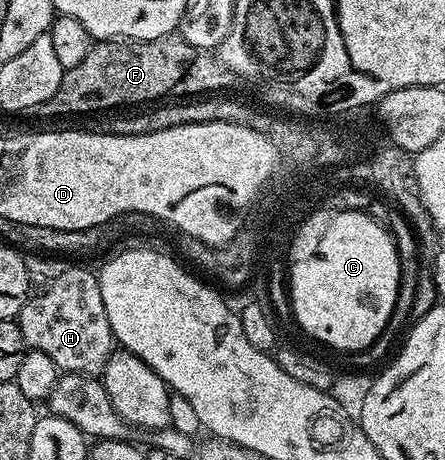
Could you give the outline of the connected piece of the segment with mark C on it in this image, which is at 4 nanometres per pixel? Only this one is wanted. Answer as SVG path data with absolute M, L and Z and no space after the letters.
M364 211L360 215L336 215L325 222L326 230L318 241L314 254L303 256L296 274L296 295L292 299L293 320L302 321L302 329L310 337L318 337L322 345L335 345L357 354L363 351L386 332L386 324L396 303L400 283L400 263L385 224L376 222Z

